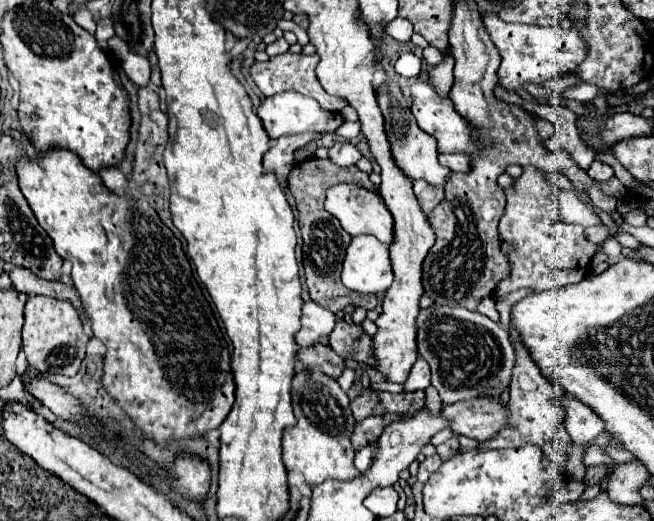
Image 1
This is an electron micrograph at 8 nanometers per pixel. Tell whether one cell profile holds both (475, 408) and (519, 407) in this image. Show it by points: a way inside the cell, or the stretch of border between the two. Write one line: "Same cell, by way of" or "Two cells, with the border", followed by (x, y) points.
Two cells, with the border (480, 442), (491, 439), (503, 426), (507, 425), (507, 404), (505, 402)

